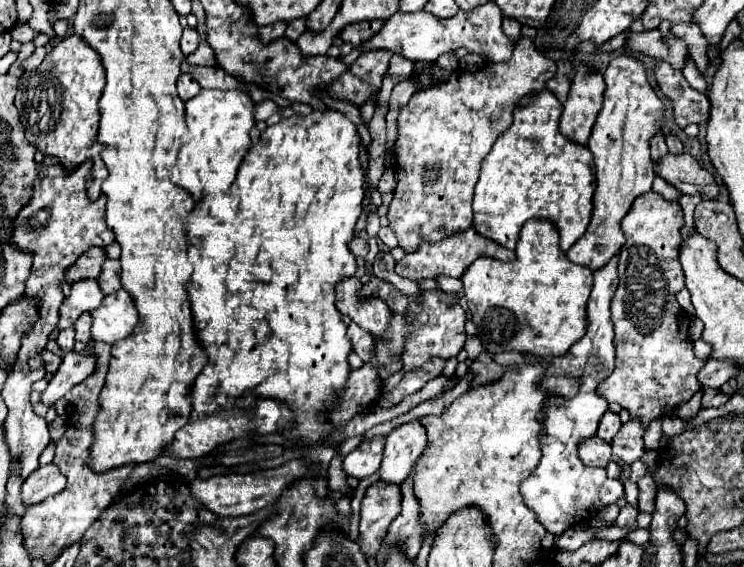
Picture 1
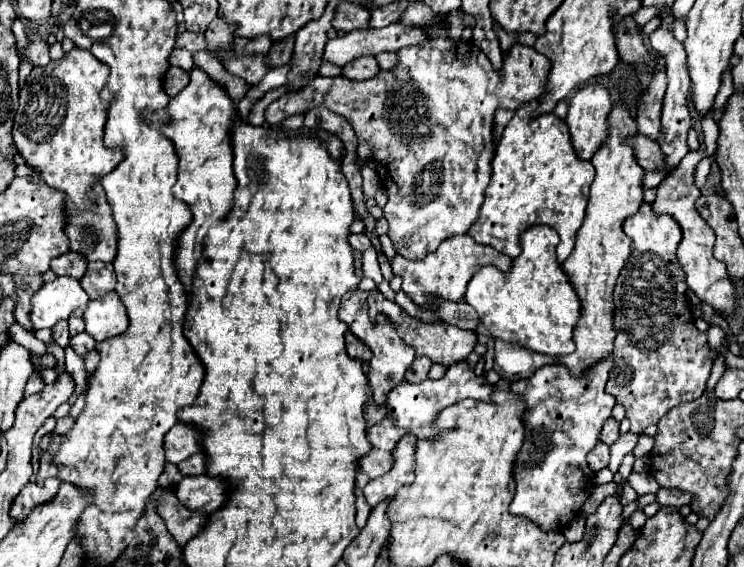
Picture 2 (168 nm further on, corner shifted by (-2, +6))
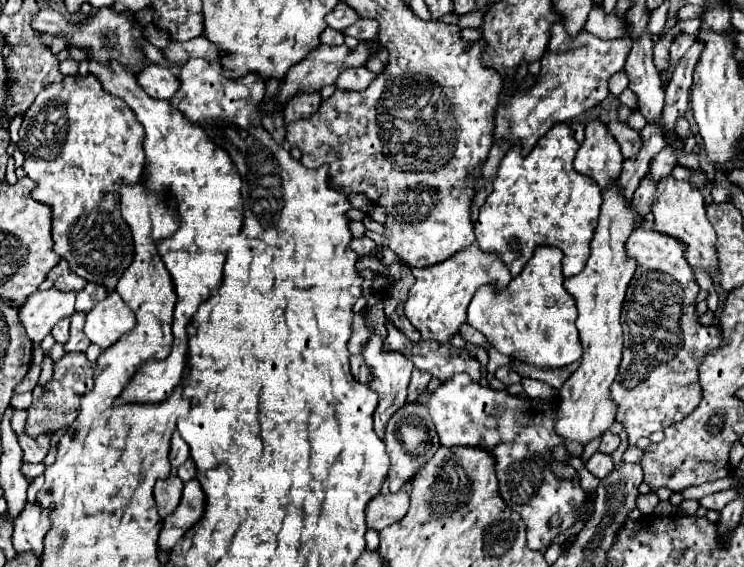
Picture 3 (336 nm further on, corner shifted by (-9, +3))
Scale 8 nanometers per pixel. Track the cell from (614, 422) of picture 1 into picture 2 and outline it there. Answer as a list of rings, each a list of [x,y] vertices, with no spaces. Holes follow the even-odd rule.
[[[609,418],[605,424],[603,424],[603,430],[599,434],[599,440],[607,446],[611,446],[615,440],[619,438],[619,422],[615,418]]]

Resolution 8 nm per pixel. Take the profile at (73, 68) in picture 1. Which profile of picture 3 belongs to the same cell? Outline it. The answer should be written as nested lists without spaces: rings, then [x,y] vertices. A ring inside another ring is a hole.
[[[88,75],[88,77],[64,77],[62,83],[52,83],[48,85],[38,97],[36,101],[30,105],[30,109],[26,111],[24,115],[24,121],[22,121],[22,127],[20,127],[20,141],[18,141],[18,149],[22,151],[22,155],[26,157],[22,169],[26,171],[26,175],[36,183],[34,191],[32,191],[32,199],[52,207],[52,239],[54,239],[54,251],[68,261],[70,269],[76,273],[76,275],[82,275],[82,279],[86,279],[88,283],[98,283],[102,287],[106,287],[108,291],[114,291],[120,275],[124,275],[124,271],[130,267],[132,259],[134,259],[134,243],[132,243],[132,233],[130,233],[130,227],[128,223],[122,219],[122,213],[120,213],[120,187],[122,185],[136,185],[142,177],[142,169],[144,169],[144,149],[142,149],[142,141],[144,141],[144,127],[140,127],[140,123],[136,121],[136,117],[132,115],[132,111],[128,109],[128,105],[108,93],[104,93],[100,81],[94,77],[94,75]],[[50,105],[56,105],[56,107],[62,107],[64,109],[64,117],[66,117],[66,131],[64,135],[58,139],[54,137],[54,141],[44,141],[44,137],[40,137],[42,141],[38,141],[36,137],[36,131],[42,127],[36,123],[36,113],[42,113],[42,109],[48,109]]]

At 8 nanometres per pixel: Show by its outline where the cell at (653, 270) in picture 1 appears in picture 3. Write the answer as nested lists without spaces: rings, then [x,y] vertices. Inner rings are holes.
[[[644,221],[642,227],[632,231],[626,255],[636,259],[638,267],[622,305],[624,357],[610,391],[618,403],[616,421],[624,425],[634,445],[640,437],[664,431],[696,409],[702,399],[698,365],[708,351],[720,345],[720,333],[716,327],[698,323],[696,295],[700,287],[684,259],[680,241],[658,233],[652,221]]]

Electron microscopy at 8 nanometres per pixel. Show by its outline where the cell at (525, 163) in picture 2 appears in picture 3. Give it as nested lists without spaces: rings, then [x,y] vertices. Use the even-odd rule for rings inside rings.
[[[556,123],[536,147],[522,157],[520,147],[512,147],[500,161],[494,177],[494,189],[480,207],[480,217],[474,225],[476,241],[484,253],[498,255],[512,277],[516,277],[534,249],[540,245],[552,245],[562,249],[562,273],[564,277],[578,275],[590,255],[590,241],[598,223],[602,205],[600,187],[586,175],[574,169],[574,157],[578,143],[566,123]]]

